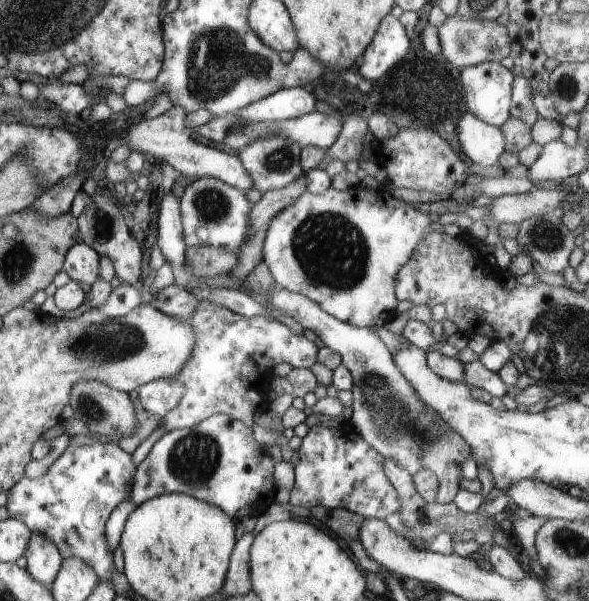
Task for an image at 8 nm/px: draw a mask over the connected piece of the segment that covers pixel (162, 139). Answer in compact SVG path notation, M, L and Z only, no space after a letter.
M177 105L153 120L144 118L139 124L133 124L129 121L128 128L122 134L124 137L122 143L131 147L132 150L135 148L137 152L145 154L151 160L161 162L165 160L165 163L171 165L177 173L185 176L195 176L198 179L200 177L214 177L243 192L253 189L253 180L251 176L248 176L237 156L227 154L227 152L219 152L211 146L203 146L203 144L198 144L193 140L192 132L185 127L188 113L189 111Z

